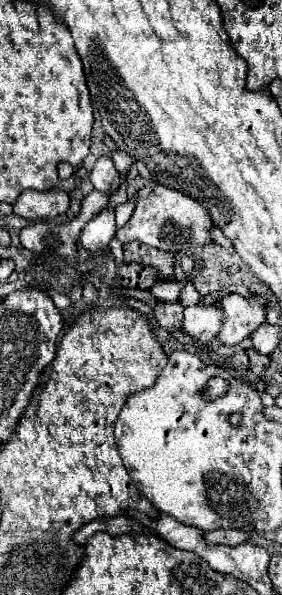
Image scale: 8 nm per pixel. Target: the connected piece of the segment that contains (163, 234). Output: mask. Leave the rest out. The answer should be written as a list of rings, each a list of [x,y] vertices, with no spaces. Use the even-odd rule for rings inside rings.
[[[149,182],[139,190],[135,212],[131,214],[129,222],[117,230],[117,238],[123,244],[127,244],[129,240],[137,240],[137,242],[143,242],[147,246],[159,248],[163,252],[177,254],[183,250],[183,254],[193,254],[193,252],[197,252],[199,246],[207,246],[207,244],[215,242],[211,238],[213,226],[215,226],[215,222],[211,220],[211,214],[207,212],[207,208],[197,204],[195,198],[191,198],[179,190],[167,188],[163,184]],[[187,232],[191,236],[185,240]]]

